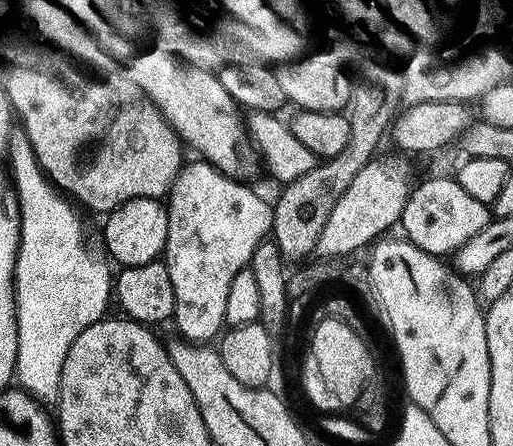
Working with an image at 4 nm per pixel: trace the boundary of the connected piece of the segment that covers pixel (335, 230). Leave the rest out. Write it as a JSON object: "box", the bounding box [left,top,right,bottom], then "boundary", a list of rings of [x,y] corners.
{"box":[315,158,411,259],"boundary":[[[373,158],[338,199],[322,227],[315,254],[322,259],[338,259],[375,242],[384,231],[399,222],[411,192],[410,179],[402,160]]]}

